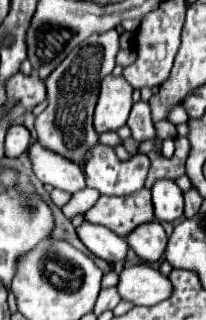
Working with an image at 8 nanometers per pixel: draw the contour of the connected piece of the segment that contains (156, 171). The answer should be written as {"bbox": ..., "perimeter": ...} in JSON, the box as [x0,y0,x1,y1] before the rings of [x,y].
{"bbox":[145,137,189,189],"perimeter":[[[175,137],[175,153],[171,159],[165,159],[159,149],[151,149],[147,155],[151,161],[151,167],[147,173],[145,187],[149,189],[157,179],[173,179],[175,181],[177,177],[181,177],[185,173],[187,155],[189,155],[187,137]]]}

